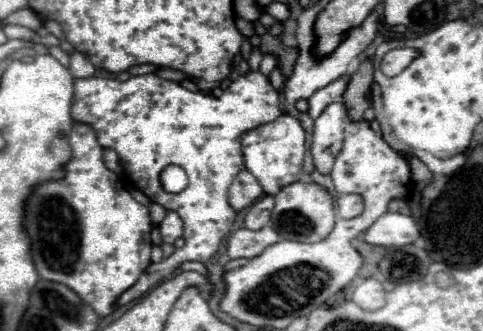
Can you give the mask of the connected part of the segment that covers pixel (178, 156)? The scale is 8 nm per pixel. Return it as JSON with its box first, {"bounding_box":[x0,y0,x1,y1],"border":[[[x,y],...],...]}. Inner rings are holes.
{"bounding_box":[72,72,280,306],"border":[[[262,72],[240,76],[220,96],[190,92],[156,74],[132,76],[124,82],[98,76],[74,82],[72,118],[88,124],[102,148],[116,150],[124,172],[138,190],[152,202],[176,212],[184,222],[186,246],[178,248],[170,258],[150,264],[138,282],[118,296],[116,306],[144,296],[152,286],[170,278],[184,260],[206,262],[218,250],[236,220],[236,210],[228,204],[228,186],[244,168],[240,138],[244,132],[276,120],[280,114],[280,96]],[[172,164],[188,174],[188,186],[178,194],[166,192],[160,182],[162,170]]]}

